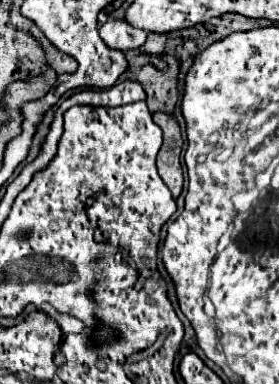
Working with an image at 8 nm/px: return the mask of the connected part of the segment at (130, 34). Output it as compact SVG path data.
M124 20L106 22L100 28L100 38L104 40L104 44L108 48L120 50L120 52L138 50L146 42L146 34L148 32L140 32L136 28L128 28L128 24L124 24Z

